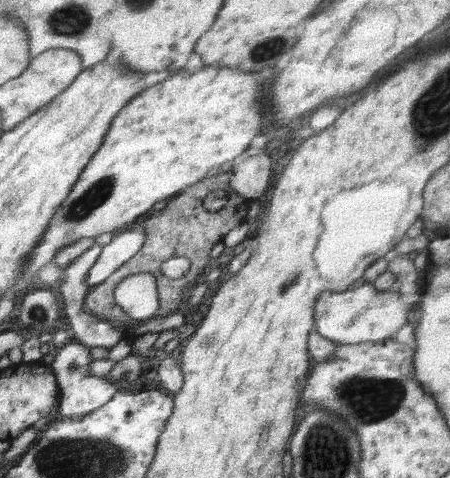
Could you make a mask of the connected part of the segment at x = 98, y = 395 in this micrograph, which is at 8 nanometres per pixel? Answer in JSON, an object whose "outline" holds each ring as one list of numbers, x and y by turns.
{"outline":[[71,338,61,347,51,363,51,369,53,369,53,373,57,374,58,385,61,385,62,389,62,404,60,404,62,418,80,420,108,403,120,389,119,385,108,381,104,377,89,374,89,365,92,361,90,348]]}

